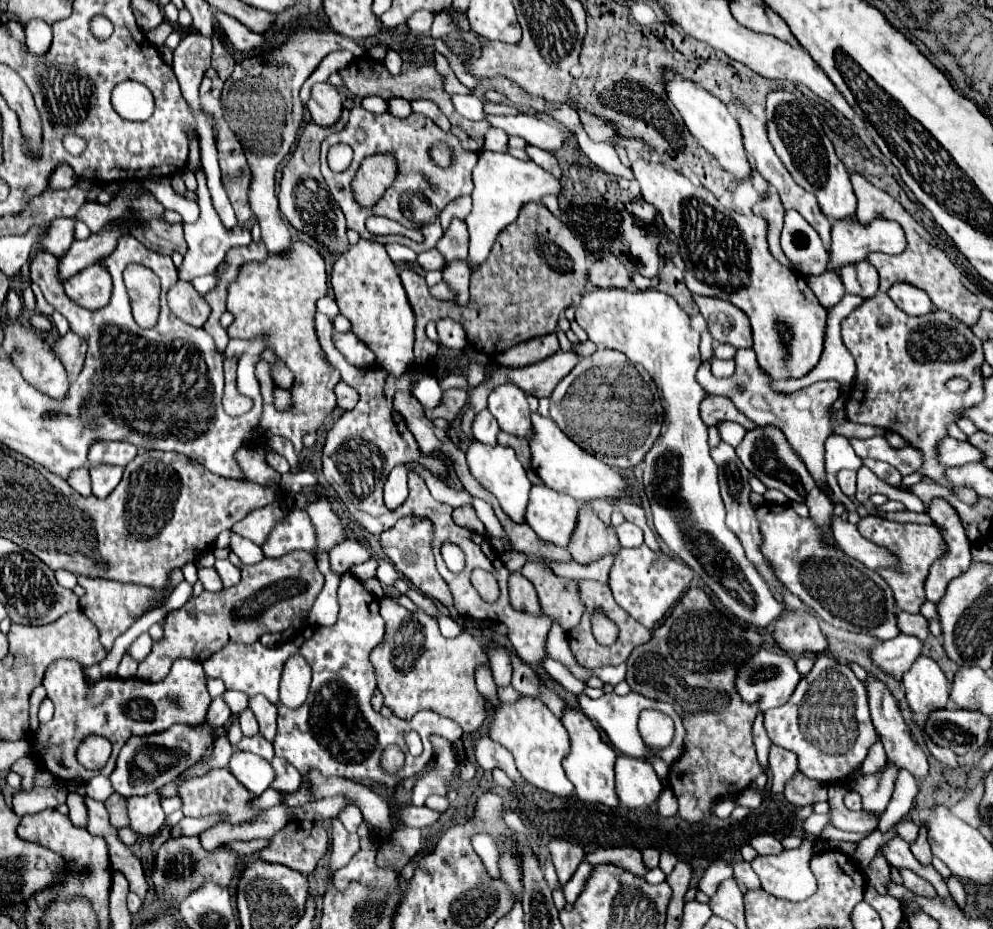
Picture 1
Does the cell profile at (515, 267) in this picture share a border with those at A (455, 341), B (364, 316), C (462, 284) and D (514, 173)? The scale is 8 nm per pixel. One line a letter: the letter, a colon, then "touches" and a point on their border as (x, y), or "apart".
A: touches (459, 323)
B: touches (414, 316)
C: touches (468, 293)
D: touches (504, 228)

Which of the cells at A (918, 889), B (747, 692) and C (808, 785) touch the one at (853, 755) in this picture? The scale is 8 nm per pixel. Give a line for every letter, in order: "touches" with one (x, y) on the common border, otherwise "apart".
A: apart
B: touches (787, 700)
C: touches (812, 778)

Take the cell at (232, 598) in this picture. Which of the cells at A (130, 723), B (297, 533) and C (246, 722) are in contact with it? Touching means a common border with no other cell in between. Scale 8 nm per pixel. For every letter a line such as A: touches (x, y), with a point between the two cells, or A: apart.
A: touches (169, 669)
B: touches (287, 553)
C: apart

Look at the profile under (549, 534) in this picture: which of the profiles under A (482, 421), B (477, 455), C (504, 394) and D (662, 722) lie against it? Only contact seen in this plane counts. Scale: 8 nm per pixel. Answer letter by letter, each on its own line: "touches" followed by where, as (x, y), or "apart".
A: apart
B: touches (526, 503)
C: apart
D: apart

